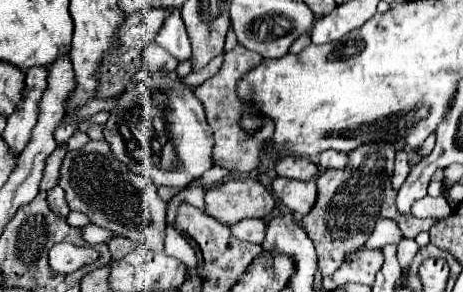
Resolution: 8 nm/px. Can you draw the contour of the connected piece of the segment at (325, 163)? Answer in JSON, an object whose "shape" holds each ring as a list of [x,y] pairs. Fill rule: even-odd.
{"shape":[[[327,150],[319,156],[319,164],[323,168],[343,168],[347,162],[347,154],[345,152],[335,152],[335,150]]]}

